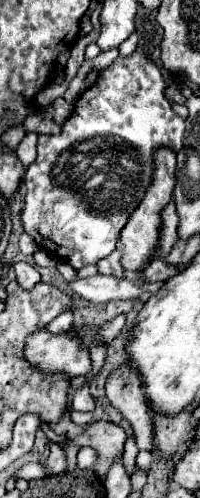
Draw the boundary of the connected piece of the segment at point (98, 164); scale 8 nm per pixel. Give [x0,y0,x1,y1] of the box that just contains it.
[22,46,184,270]

